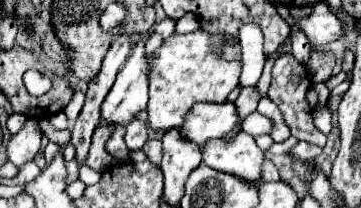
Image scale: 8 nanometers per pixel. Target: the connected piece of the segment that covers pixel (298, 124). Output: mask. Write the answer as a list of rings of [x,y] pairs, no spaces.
[[[283,54],[277,58],[275,66],[272,68],[272,80],[271,86],[269,86],[269,98],[277,104],[277,108],[281,110],[283,118],[285,118],[285,124],[291,128],[291,134],[297,138],[297,140],[305,140],[305,142],[311,142],[311,144],[317,144],[317,146],[325,146],[327,142],[327,136],[323,132],[319,132],[315,126],[313,126],[313,116],[311,116],[311,108],[307,106],[305,102],[305,94],[309,90],[311,82],[309,82],[309,74],[307,74],[307,68],[303,64],[299,64],[293,54]]]

